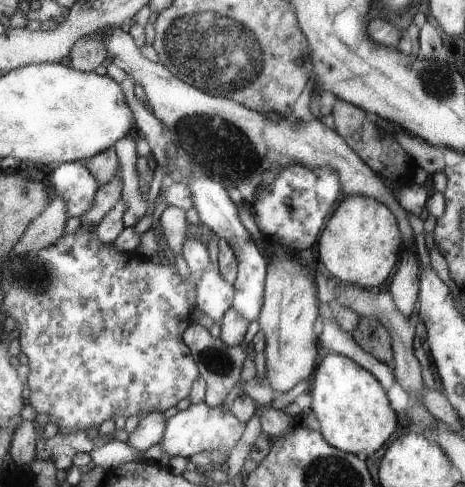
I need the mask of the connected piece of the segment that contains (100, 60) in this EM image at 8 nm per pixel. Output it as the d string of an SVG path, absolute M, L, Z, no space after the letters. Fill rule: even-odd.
M102 29L76 40L72 44L70 56L70 66L79 71L94 72L98 66L106 64L108 50L104 46Z

